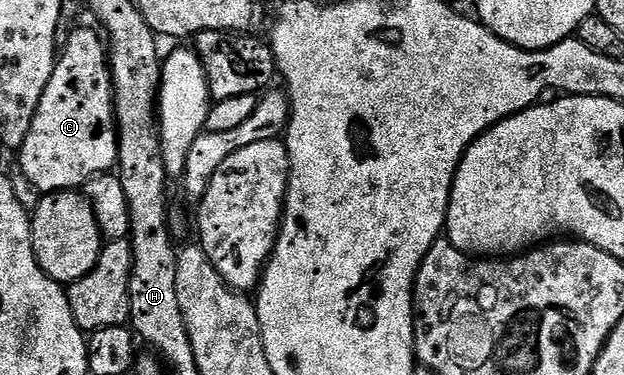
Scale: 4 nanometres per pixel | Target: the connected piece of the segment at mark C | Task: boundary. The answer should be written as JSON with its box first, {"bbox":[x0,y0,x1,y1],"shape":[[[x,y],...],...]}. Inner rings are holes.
{"bbox":[18,28,119,194],"shape":[[[95,28],[92,29],[76,29],[69,35],[65,45],[63,42],[50,75],[50,83],[46,83],[38,111],[34,111],[30,135],[26,135],[18,150],[18,167],[30,179],[30,183],[40,189],[41,194],[79,190],[97,173],[111,173],[116,168],[116,156],[119,153],[116,142],[116,104],[112,102],[108,51],[105,38]]]}

